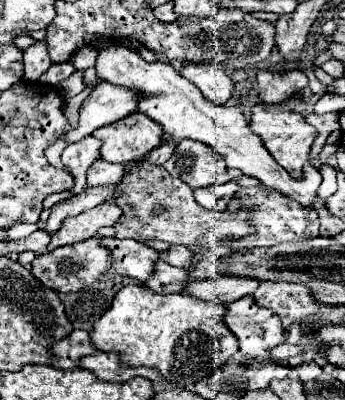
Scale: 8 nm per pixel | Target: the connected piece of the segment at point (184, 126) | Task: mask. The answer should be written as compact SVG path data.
M108 47L108 49L100 49L94 69L96 69L98 79L102 79L102 81L150 95L148 99L144 99L140 103L140 113L148 115L158 125L162 125L162 129L166 133L170 133L176 141L182 141L182 139L202 141L202 143L214 147L218 153L222 153L228 167L236 167L244 175L256 177L262 185L280 191L282 195L298 201L300 205L312 207L312 201L318 197L320 171L314 165L306 163L304 177L292 179L288 175L288 171L284 171L284 167L280 167L272 159L272 155L262 145L262 139L250 131L248 121L244 119L244 115L238 107L230 107L230 105L218 107L214 103L208 103L208 99L204 99L202 93L196 91L196 87L188 79L184 79L170 63L166 63L166 61L148 63L138 53L134 53L126 47Z

